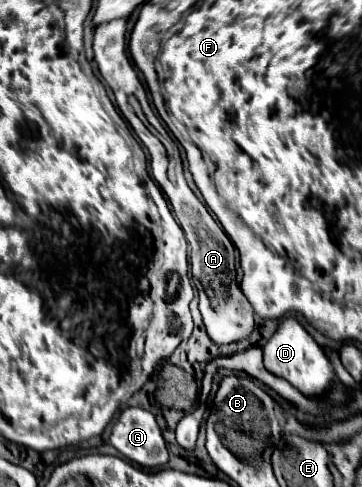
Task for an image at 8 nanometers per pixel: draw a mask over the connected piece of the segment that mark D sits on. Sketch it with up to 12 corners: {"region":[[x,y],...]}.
{"region":[[294,317],[264,343],[264,365],[306,397],[336,373]]}

